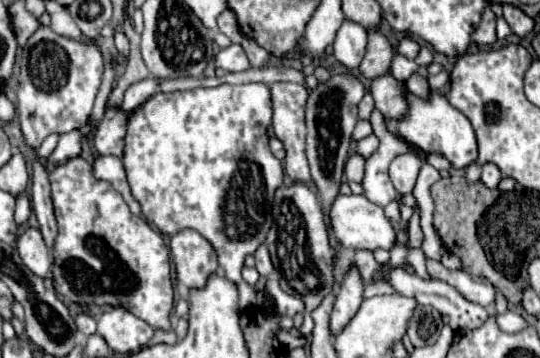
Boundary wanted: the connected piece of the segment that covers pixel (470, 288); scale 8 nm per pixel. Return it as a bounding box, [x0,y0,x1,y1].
[425,257,495,307]

